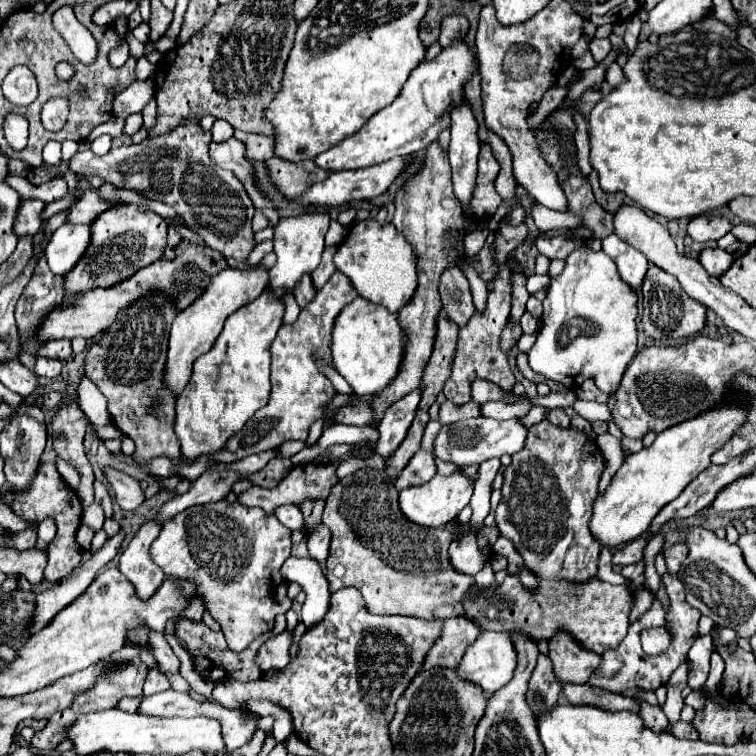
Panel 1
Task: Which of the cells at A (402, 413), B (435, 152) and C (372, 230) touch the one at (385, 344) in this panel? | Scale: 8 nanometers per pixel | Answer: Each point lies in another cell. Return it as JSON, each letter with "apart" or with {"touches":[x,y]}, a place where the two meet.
{"A":"apart","B":{"touches":[401,362]},"C":{"touches":[377,303]}}

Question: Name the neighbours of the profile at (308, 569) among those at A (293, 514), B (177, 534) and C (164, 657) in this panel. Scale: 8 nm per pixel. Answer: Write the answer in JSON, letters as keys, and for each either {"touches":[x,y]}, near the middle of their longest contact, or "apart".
{"A":"apart","B":{"touches":[280,569]},"C":"apart"}

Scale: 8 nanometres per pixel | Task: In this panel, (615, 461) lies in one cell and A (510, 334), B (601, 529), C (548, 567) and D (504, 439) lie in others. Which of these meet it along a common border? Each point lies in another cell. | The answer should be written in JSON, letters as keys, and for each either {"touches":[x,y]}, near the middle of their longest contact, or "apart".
{"A":"apart","B":{"touches":[612,477]},"C":{"touches":[605,463]},"D":"apart"}

